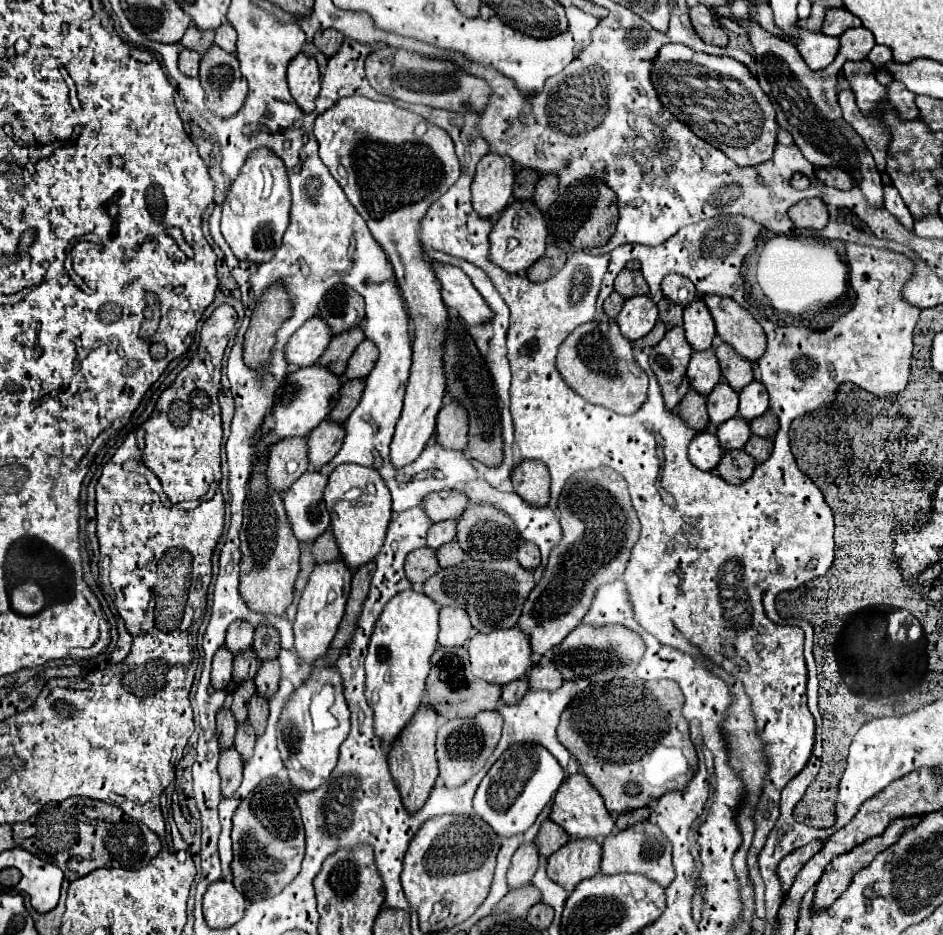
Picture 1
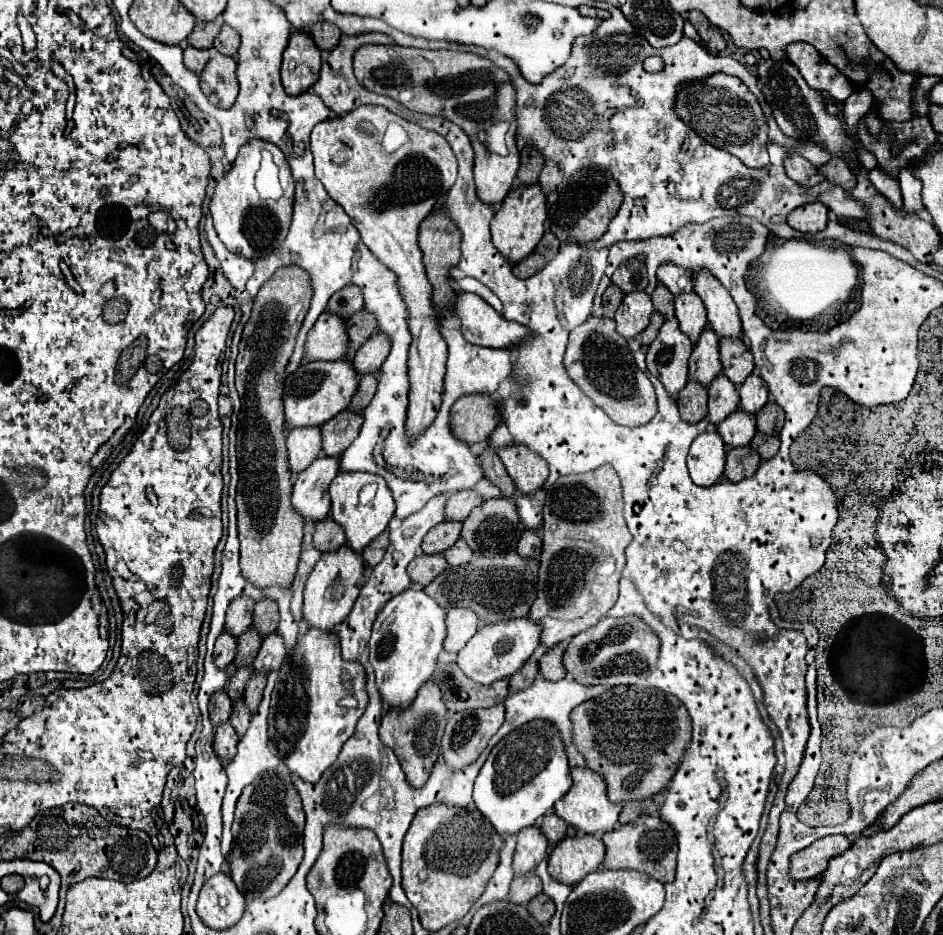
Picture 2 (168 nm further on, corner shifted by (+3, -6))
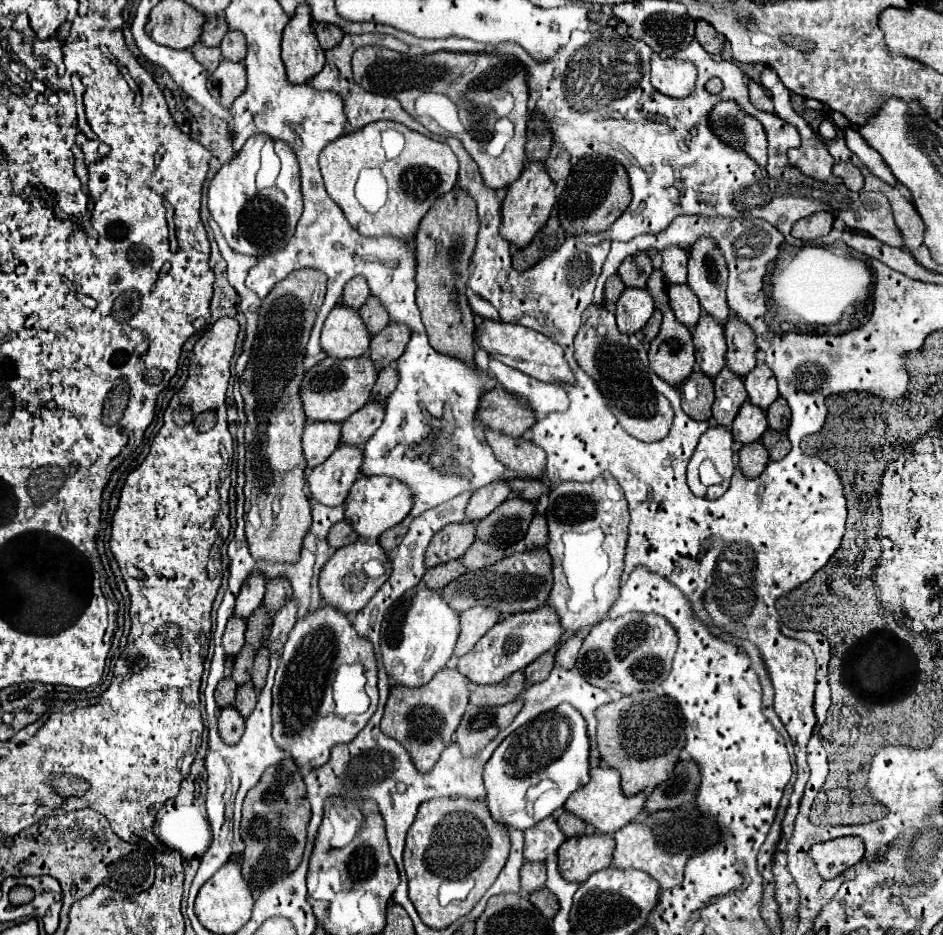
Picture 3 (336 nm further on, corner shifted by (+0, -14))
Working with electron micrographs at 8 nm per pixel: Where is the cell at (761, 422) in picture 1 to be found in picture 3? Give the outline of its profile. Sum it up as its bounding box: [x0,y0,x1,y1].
[766,397,790,431]

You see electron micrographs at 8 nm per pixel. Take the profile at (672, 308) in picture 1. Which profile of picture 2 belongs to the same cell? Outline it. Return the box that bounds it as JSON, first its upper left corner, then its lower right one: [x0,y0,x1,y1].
[651,283,675,319]

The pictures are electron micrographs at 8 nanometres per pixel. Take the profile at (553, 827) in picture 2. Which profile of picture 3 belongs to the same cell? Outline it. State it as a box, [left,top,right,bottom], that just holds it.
[556,809,592,837]

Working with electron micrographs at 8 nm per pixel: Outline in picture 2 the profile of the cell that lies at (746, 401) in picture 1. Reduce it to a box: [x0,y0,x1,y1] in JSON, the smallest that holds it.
[739,373,769,415]

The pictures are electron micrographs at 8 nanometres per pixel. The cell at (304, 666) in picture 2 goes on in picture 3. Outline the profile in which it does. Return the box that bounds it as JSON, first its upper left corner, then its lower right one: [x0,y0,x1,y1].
[272,605,378,767]

